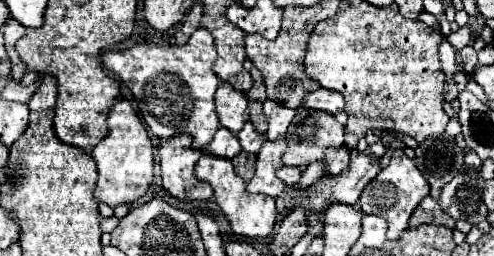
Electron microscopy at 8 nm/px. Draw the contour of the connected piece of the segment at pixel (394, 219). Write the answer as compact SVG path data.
M394 151L388 165L364 187L358 205L364 213L380 215L388 221L388 239L400 239L402 233L408 229L410 215L428 195L430 195L430 185L424 179L424 175L418 171L414 159L406 157L404 151Z

